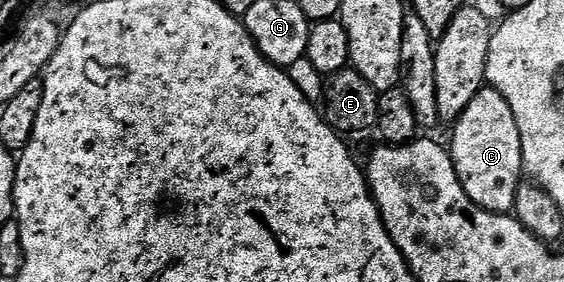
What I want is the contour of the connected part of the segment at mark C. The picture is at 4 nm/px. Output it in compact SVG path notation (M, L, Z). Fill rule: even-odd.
M488 86L482 88L452 128L453 141L447 147L467 198L485 212L512 213L517 187L523 182L523 165L519 126L515 126L503 94Z

